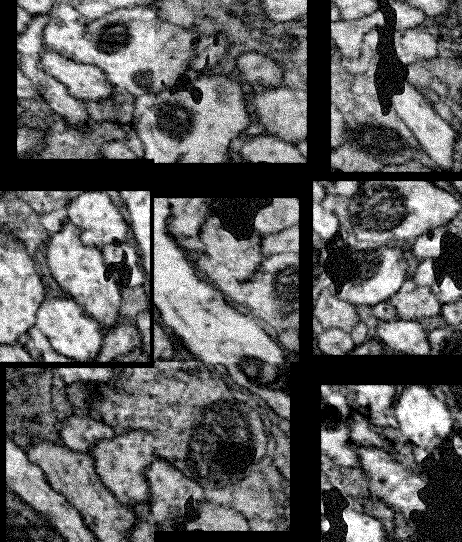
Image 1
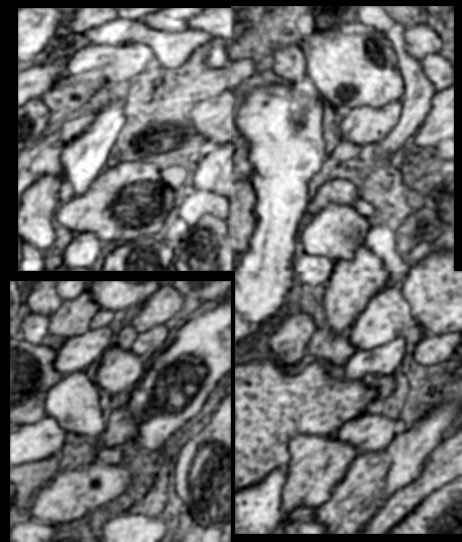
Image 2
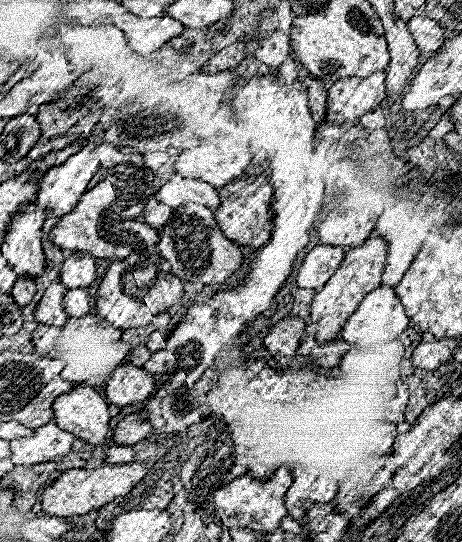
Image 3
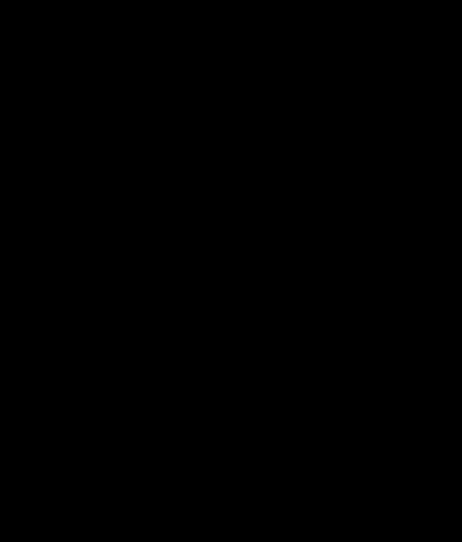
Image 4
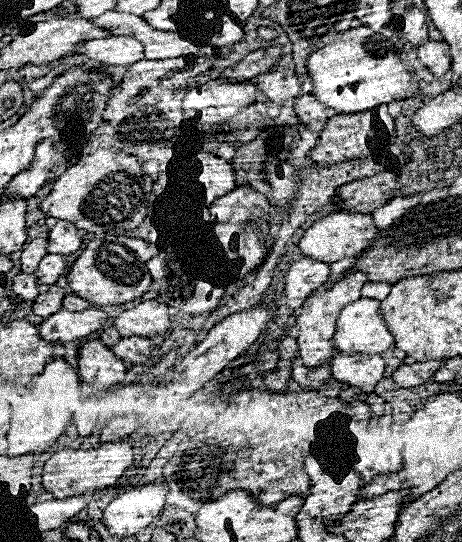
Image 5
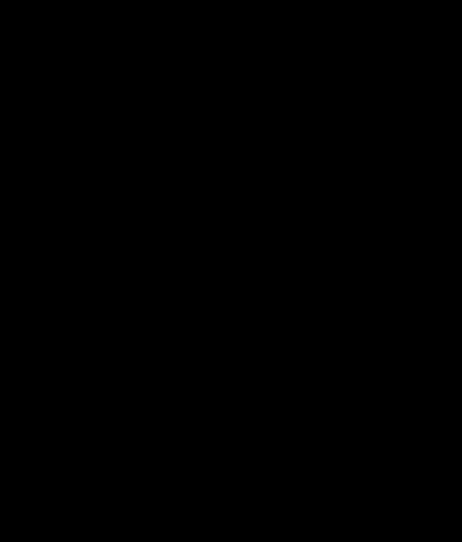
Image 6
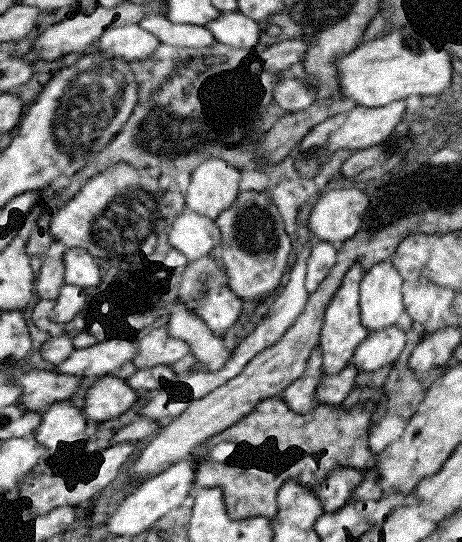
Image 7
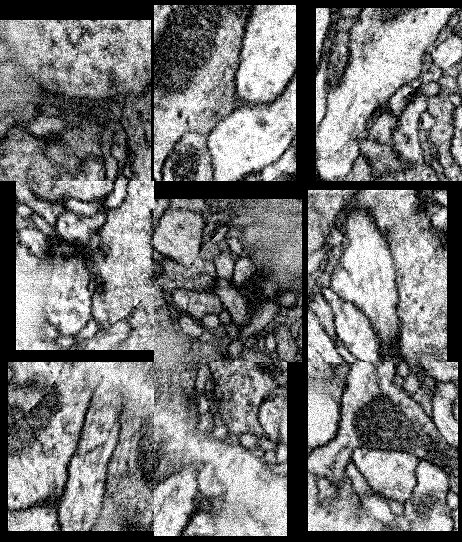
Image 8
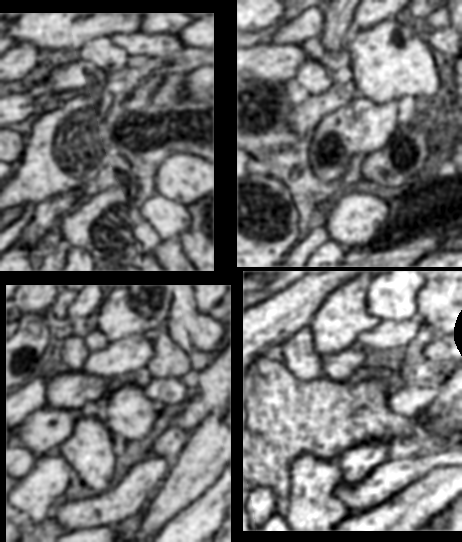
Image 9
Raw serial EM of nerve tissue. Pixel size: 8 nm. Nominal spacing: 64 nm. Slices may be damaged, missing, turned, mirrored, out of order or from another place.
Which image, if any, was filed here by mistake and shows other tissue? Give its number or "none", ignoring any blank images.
8

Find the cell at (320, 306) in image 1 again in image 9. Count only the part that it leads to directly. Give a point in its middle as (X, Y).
(169, 360)

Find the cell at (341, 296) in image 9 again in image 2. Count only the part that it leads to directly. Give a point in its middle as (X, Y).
(365, 271)

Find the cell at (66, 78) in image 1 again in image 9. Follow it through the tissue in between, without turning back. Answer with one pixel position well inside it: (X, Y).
(360, 126)

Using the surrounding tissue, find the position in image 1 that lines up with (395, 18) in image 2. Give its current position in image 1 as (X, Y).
(84, 0)

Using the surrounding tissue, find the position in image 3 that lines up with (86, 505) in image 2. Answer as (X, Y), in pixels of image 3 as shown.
(88, 501)

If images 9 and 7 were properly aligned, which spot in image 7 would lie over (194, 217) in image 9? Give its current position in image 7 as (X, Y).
(224, 234)

